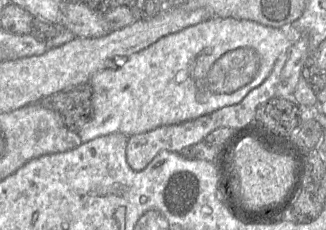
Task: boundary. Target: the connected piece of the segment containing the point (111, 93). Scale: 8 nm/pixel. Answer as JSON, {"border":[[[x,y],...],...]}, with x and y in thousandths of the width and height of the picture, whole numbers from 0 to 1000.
{"border":[[[647,74],[617,100],[580,113],[543,143],[497,161],[457,204],[399,239],[371,248],[374,261],[344,270],[344,287],[294,313],[273,365],[282,383],[279,448],[285,470],[282,517],[239,574],[252,622],[273,617],[298,596],[325,591],[347,578],[368,578],[390,596],[445,578],[494,548],[540,543],[564,535],[623,500],[650,491],[693,461],[721,457],[739,443],[748,422],[779,383],[801,370],[828,326],[850,257],[862,235],[880,235],[893,204],[887,139],[877,126],[816,113],[767,87],[724,78]]]}

